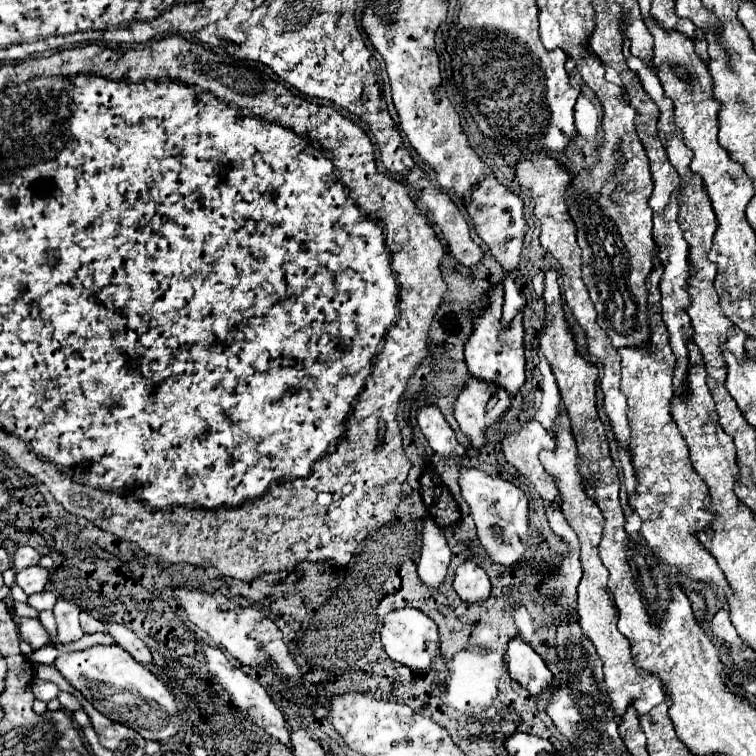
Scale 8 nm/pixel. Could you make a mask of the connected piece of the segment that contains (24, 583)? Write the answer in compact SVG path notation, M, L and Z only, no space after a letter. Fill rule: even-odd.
M28 566L16 574L16 584L30 596L42 592L48 582L48 568L42 566Z

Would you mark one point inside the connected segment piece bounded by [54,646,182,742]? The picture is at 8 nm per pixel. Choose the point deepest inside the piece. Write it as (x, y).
(121, 688)

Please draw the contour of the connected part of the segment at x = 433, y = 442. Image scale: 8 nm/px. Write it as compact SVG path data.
M422 406L418 410L418 424L420 424L422 434L430 442L430 446L440 456L448 456L448 454L464 456L466 454L466 450L458 444L454 430L448 426L448 422L438 406Z

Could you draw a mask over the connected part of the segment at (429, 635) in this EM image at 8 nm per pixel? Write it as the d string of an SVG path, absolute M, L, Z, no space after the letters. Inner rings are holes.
M400 608L400 610L388 612L384 616L384 626L382 626L380 638L382 638L386 654L392 660L396 660L396 662L400 662L400 664L404 664L412 670L426 670L426 668L434 668L434 670L440 670L440 672L446 670L446 664L440 658L438 628L436 628L434 620L430 620L426 614L422 614L416 608ZM388 642L392 646L386 646ZM394 642L396 642L396 646L394 646Z

